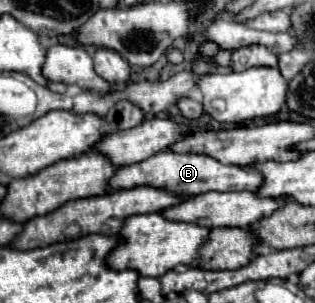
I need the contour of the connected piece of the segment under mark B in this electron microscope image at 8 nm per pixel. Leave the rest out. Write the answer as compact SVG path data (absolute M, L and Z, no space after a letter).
M157 153L137 165L119 167L111 179L111 189L131 189L139 185L169 189L177 195L201 195L207 191L257 191L263 185L263 175L255 169L243 169L239 165L223 165L217 159L201 153Z

